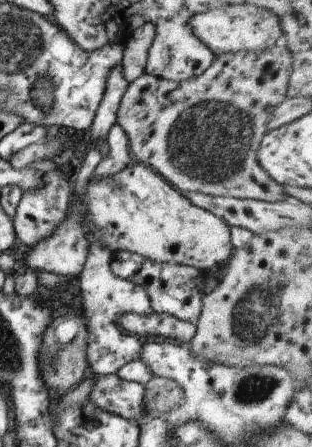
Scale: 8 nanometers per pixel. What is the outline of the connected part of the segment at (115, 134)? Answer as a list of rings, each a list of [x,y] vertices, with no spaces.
[[[114,124],[114,127],[110,129],[106,140],[108,155],[102,158],[102,161],[98,163],[98,167],[94,169],[89,178],[91,181],[100,181],[104,177],[110,177],[110,175],[122,171],[133,160],[129,150],[128,137],[118,124]]]

